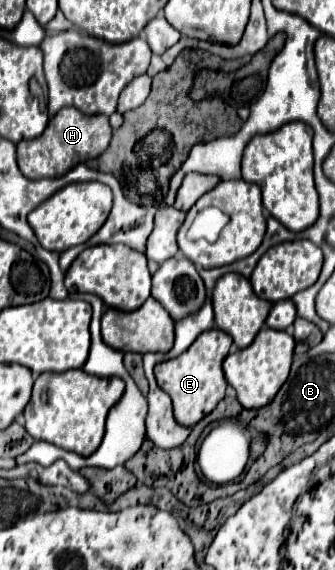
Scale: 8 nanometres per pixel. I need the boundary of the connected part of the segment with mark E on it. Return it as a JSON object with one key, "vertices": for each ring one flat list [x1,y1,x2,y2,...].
{"vertices":[[209,330,197,336,197,340,177,358,165,360,155,366,155,378,161,390,165,390,173,400,173,414,181,426,195,426,203,416,207,416,217,402,225,396,227,380,223,376,223,360,229,354,233,340,223,330]]}

